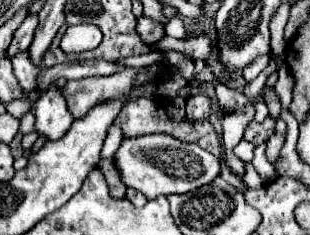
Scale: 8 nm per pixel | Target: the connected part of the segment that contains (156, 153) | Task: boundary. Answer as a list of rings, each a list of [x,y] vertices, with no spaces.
[[[168,134],[152,136],[124,136],[120,148],[114,154],[114,164],[120,172],[122,182],[128,188],[140,190],[148,200],[160,194],[184,194],[204,184],[210,184],[220,174],[220,162],[214,154],[206,152],[194,142],[184,142]]]

